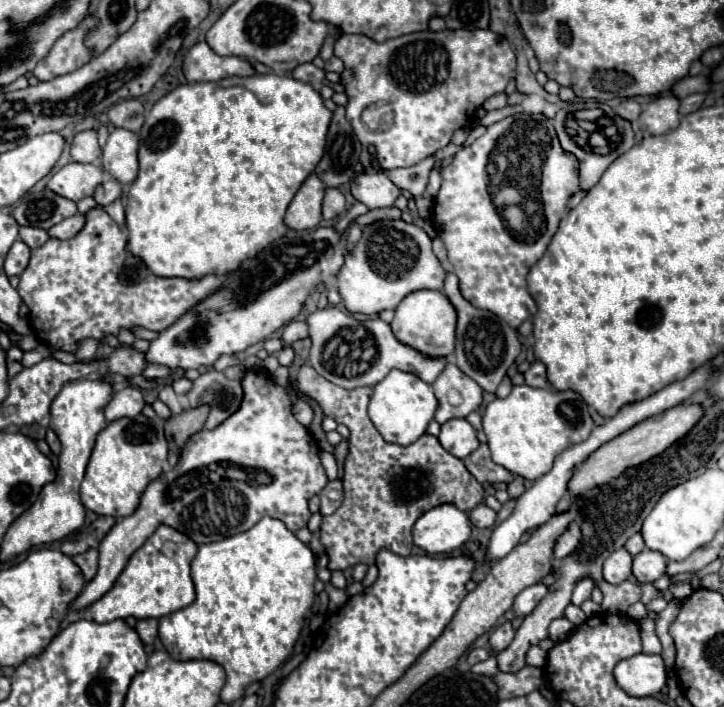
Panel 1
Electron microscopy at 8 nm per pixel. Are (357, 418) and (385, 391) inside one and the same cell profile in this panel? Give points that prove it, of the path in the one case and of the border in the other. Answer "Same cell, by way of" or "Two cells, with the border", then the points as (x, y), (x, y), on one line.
Two cells, with the border (373, 388), (374, 393), (368, 408), (368, 414), (373, 425), (379, 430), (379, 433), (381, 433), (387, 443), (409, 445)

